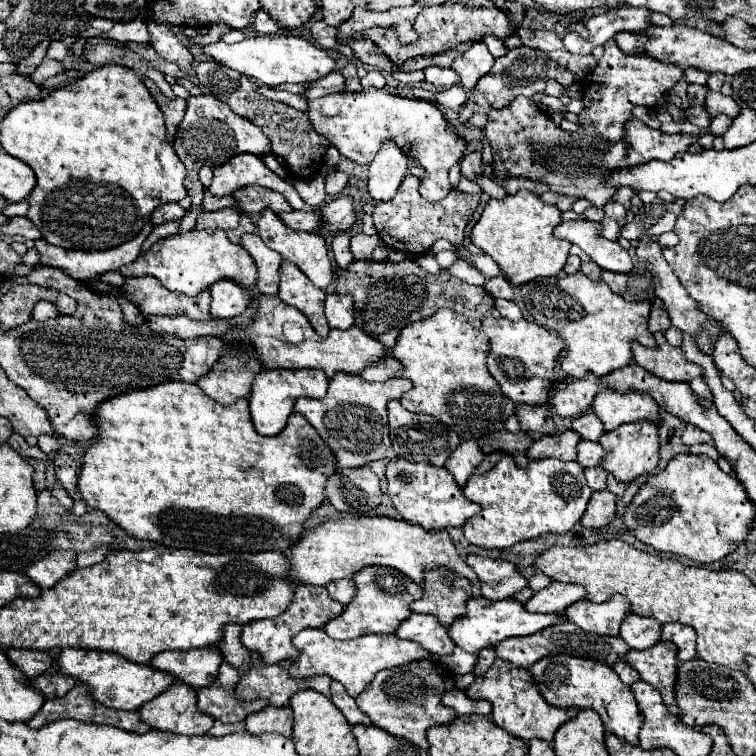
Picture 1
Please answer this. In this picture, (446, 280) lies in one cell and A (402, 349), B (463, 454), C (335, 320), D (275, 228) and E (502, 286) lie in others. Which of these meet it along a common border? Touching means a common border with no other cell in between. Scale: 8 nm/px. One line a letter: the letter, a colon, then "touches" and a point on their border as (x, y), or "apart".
A: touches (430, 316)
B: apart
C: touches (352, 303)
D: touches (333, 274)
E: touches (488, 292)

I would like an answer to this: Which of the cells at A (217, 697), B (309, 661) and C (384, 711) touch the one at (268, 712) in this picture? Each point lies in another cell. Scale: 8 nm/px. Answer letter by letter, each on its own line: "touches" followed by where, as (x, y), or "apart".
A: touches (255, 711)
B: apart
C: apart

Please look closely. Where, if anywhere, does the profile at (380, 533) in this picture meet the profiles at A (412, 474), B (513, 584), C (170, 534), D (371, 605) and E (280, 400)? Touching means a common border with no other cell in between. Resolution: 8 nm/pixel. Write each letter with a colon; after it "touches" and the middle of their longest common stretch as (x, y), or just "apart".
A: touches (422, 526)
B: touches (473, 572)
C: touches (294, 542)
D: touches (409, 577)
E: apart

